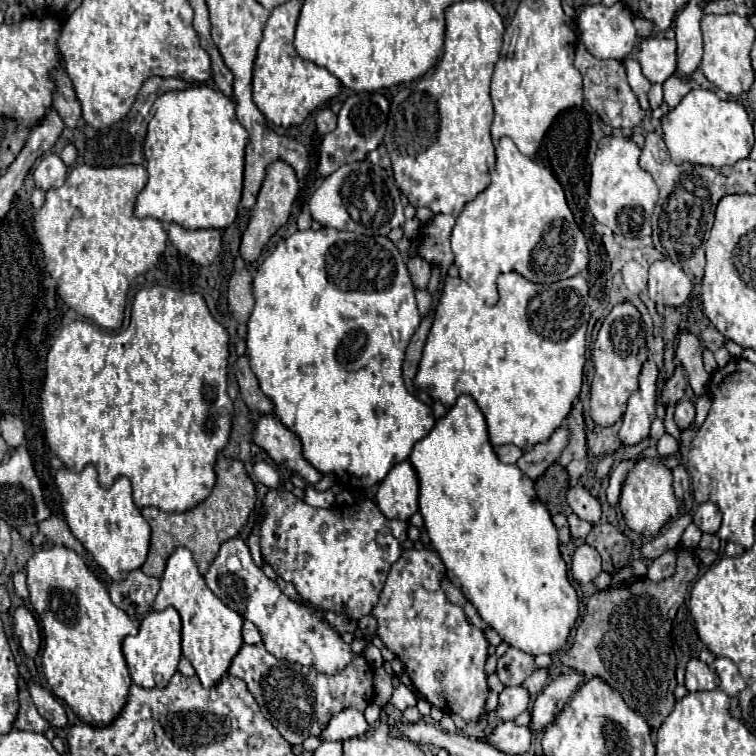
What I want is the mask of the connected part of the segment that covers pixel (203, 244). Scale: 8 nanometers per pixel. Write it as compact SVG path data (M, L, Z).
M169 224L167 228L169 232L169 240L173 242L173 246L189 256L193 262L201 264L201 266L209 266L219 248L221 248L221 236L219 230L185 230L179 224Z

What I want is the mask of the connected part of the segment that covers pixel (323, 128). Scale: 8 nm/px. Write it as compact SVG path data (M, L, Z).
M321 108L315 118L315 124L317 124L319 134L329 134L337 126L337 116L331 112L331 108Z

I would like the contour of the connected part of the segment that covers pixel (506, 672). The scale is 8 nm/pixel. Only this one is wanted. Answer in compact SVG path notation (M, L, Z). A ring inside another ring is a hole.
M509 648L505 652L505 656L501 656L497 662L497 676L501 678L501 682L505 686L523 684L523 680L527 676L531 676L533 670L535 670L533 656L523 650L517 650L517 648Z

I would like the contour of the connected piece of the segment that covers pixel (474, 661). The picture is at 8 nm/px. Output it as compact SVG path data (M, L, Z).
M405 550L391 566L379 602L371 612L377 620L375 636L397 654L415 690L429 704L461 716L467 722L463 728L465 736L485 740L489 726L489 712L485 710L489 696L485 674L489 642L479 628L471 626L463 608L447 600L441 590L443 578L445 566L437 552Z

